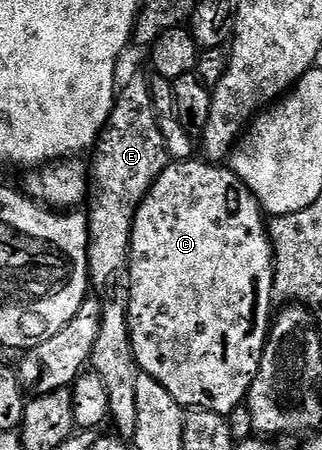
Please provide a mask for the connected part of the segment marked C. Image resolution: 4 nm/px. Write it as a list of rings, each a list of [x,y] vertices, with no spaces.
[[[203,158],[177,160],[169,163],[162,174],[154,182],[154,186],[146,194],[146,198],[136,211],[132,227],[132,265],[128,271],[132,293],[128,299],[128,329],[132,335],[132,356],[141,372],[150,374],[185,410],[210,410],[226,417],[233,415],[236,407],[245,403],[254,378],[260,369],[264,347],[268,341],[269,331],[274,323],[274,293],[276,291],[276,253],[272,240],[268,237],[268,224],[265,213],[256,196],[234,174],[231,167],[220,162],[209,162]]]

